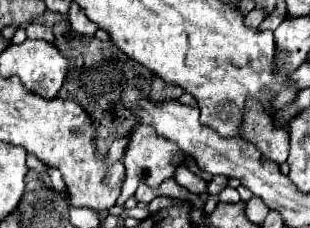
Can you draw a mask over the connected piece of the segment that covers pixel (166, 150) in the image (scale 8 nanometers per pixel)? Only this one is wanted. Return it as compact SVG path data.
M136 125L130 133L130 141L128 141L128 147L126 147L126 153L124 153L124 165L126 165L126 181L124 181L124 187L122 187L122 195L120 195L120 201L116 205L124 205L126 199L130 199L134 193L136 193L136 187L140 185L140 179L142 175L146 175L146 181L150 187L158 187L164 179L172 177L174 175L174 169L184 161L184 151L180 151L176 147L176 143L164 139L162 135L156 133L154 127L150 125Z

